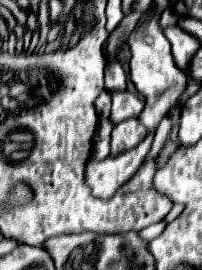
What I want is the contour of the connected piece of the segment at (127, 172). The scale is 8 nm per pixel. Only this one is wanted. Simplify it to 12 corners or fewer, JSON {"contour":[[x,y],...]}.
{"contour":[[153,134],[115,158],[91,160],[85,184],[109,200],[143,164]]}

